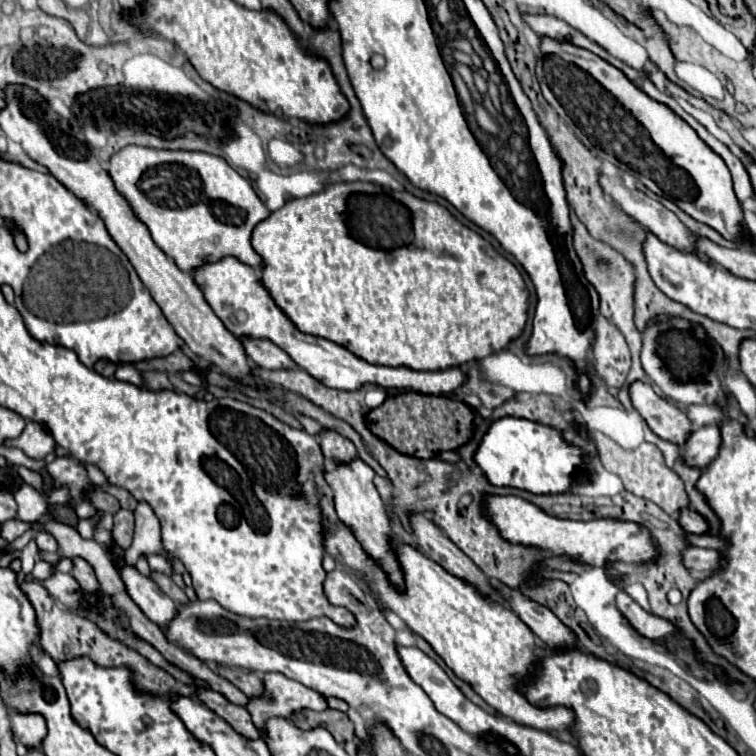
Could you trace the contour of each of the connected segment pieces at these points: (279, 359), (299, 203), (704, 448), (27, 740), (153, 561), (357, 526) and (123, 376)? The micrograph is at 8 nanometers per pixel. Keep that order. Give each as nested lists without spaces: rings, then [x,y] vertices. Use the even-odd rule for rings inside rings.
[[[239,338],[239,342],[243,344],[247,358],[261,366],[261,368],[269,368],[269,370],[277,370],[277,368],[297,368],[295,362],[275,344],[271,344],[271,340],[265,338]]]
[[[359,180],[357,182],[337,182],[337,184],[329,184],[327,190],[319,192],[319,194],[289,200],[283,208],[279,208],[277,212],[271,212],[271,216],[267,220],[263,220],[253,230],[253,248],[265,262],[263,278],[261,278],[265,288],[271,292],[277,306],[281,310],[285,310],[285,314],[291,318],[291,322],[301,332],[331,340],[331,342],[351,350],[355,356],[359,356],[361,360],[365,360],[369,364],[405,366],[405,368],[415,368],[415,370],[447,370],[453,366],[463,366],[467,362],[475,362],[475,360],[481,360],[481,358],[487,358],[495,352],[505,350],[511,340],[521,336],[525,322],[529,318],[529,290],[527,290],[519,270],[507,258],[499,256],[487,240],[483,240],[479,234],[475,234],[473,230],[463,226],[459,220],[455,220],[437,202],[427,202],[427,200],[415,198],[409,192],[389,192],[389,190],[379,188],[371,182],[359,182]],[[387,252],[391,252],[395,256],[393,262],[385,260]]]
[[[705,426],[701,430],[693,430],[687,444],[683,446],[683,456],[689,466],[707,468],[717,456],[721,448],[721,428]]]
[[[13,714],[13,732],[19,736],[19,742],[23,746],[39,746],[43,736],[47,734],[45,720],[41,716],[19,716]]]
[[[152,554],[147,556],[147,561],[152,571],[161,572],[167,576],[172,575],[172,566],[165,557],[158,554]]]
[[[353,458],[351,462],[337,464],[331,472],[325,470],[325,480],[333,490],[333,502],[335,502],[335,510],[337,510],[339,520],[355,532],[355,538],[363,544],[365,552],[383,566],[383,570],[391,576],[391,582],[395,582],[399,588],[403,588],[401,568],[399,568],[399,564],[395,560],[395,552],[391,548],[393,532],[387,522],[385,504],[383,504],[377,488],[373,486],[373,474],[375,472],[371,466],[367,466],[361,458]]]
[[[121,364],[115,372],[115,380],[121,380],[121,382],[129,382],[129,384],[135,384],[139,388],[143,388],[143,376],[141,372],[133,366],[133,364]]]

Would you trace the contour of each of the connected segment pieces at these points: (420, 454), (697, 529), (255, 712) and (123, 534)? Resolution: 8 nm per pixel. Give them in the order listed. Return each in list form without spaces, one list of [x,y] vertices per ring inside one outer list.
[[[403,392],[387,398],[385,404],[367,414],[367,426],[375,436],[391,444],[395,450],[415,458],[435,458],[445,450],[459,450],[473,436],[473,410],[455,398],[427,396],[419,392]]]
[[[685,508],[685,510],[681,512],[679,524],[681,524],[683,530],[689,532],[689,534],[705,534],[705,532],[709,530],[707,520],[705,520],[699,512],[695,512],[693,508]]]
[[[269,672],[263,676],[263,694],[259,698],[249,698],[249,704],[245,708],[251,714],[253,724],[263,730],[267,718],[287,718],[291,712],[301,708],[325,710],[327,704],[319,692],[279,672]]]
[[[119,510],[113,522],[113,538],[117,540],[117,544],[127,550],[131,546],[131,538],[133,538],[133,528],[135,528],[135,514],[131,510]]]

